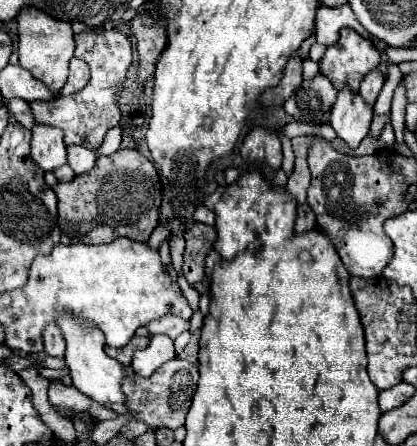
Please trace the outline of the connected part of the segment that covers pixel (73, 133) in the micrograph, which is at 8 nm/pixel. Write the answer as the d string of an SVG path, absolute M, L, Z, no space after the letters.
M109 28L105 32L83 32L75 34L75 56L85 60L91 68L89 84L71 94L57 96L55 100L35 100L31 102L31 112L35 124L57 126L63 130L65 144L79 144L85 148L99 148L103 144L105 134L115 128L121 120L121 110L117 106L117 90L125 80L125 72L133 60L131 40L125 32Z

